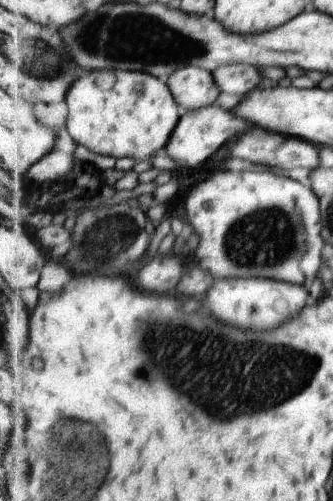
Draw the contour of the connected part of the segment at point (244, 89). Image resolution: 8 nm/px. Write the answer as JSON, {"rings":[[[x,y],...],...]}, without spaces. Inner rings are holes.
{"rings":[[[244,63],[222,65],[212,71],[216,87],[231,95],[247,95],[262,83],[262,73],[254,67]]]}

